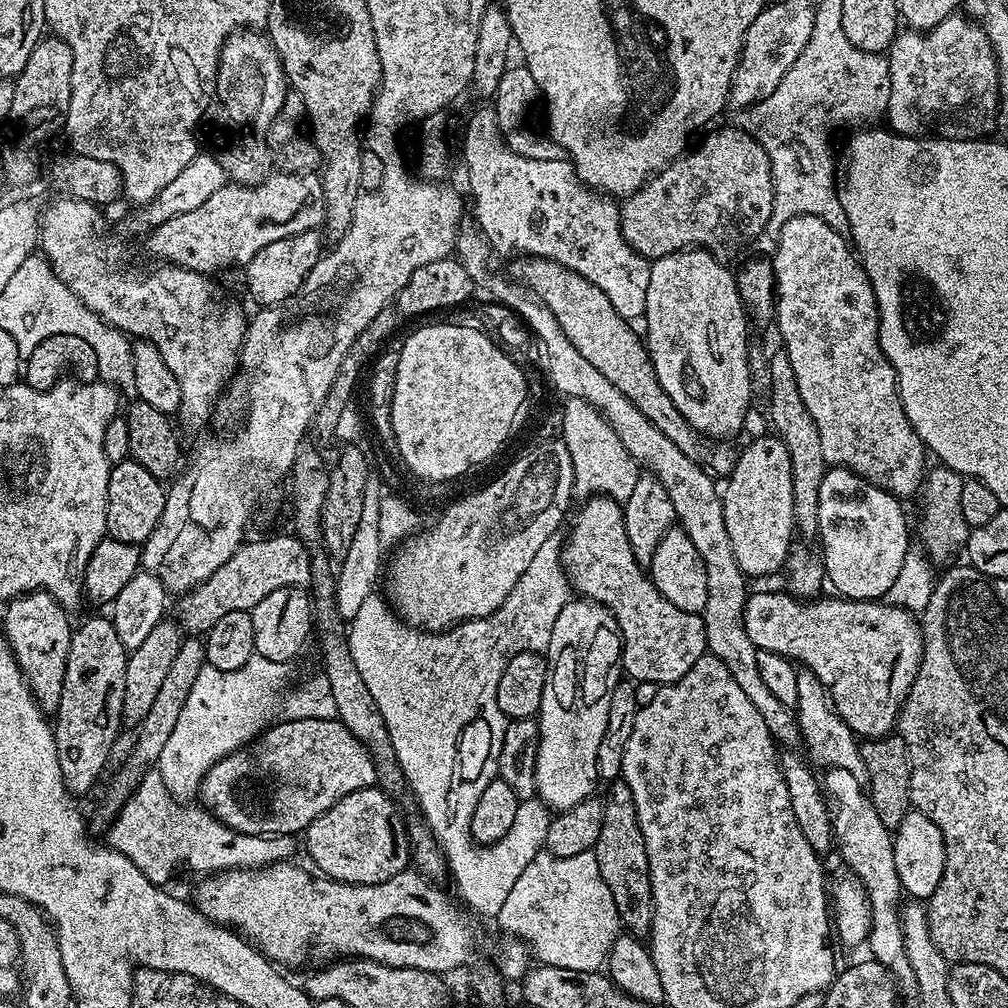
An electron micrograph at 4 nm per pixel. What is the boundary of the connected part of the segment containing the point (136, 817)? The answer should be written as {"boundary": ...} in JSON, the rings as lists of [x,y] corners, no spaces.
{"boundary":[[[158,770],[145,771],[140,784],[133,790],[128,800],[121,806],[116,819],[107,829],[107,843],[117,848],[150,882],[161,886],[185,864],[199,874],[215,874],[227,868],[263,867],[293,859],[298,848],[295,835],[255,836],[234,830],[216,819],[203,807],[181,806],[172,799],[162,782]]]}

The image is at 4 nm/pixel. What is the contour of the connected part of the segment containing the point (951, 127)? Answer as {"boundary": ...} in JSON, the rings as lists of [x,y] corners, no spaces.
{"boundary":[[[953,14],[938,22],[938,26],[927,30],[904,30],[897,35],[892,47],[886,53],[888,68],[886,67],[886,95],[888,110],[886,124],[891,131],[899,132],[902,136],[926,136],[935,134],[942,140],[979,140],[993,135],[998,128],[998,113],[1000,110],[1000,66],[996,62],[996,51],[992,43],[979,24],[973,22],[967,15]]]}

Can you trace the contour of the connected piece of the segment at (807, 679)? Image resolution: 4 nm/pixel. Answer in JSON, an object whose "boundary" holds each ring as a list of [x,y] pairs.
{"boundary":[[[801,667],[797,671],[796,677],[798,678],[798,702],[794,711],[803,745],[806,748],[808,746],[809,750],[824,763],[824,766],[850,770],[850,774],[854,774],[854,778],[858,778],[862,782],[867,781],[868,771],[860,757],[858,737],[836,713],[836,707],[832,705],[832,699],[826,686],[822,686],[822,682],[816,675],[805,667]]]}

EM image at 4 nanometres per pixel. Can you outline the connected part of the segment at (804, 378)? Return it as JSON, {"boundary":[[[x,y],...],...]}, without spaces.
{"boundary":[[[795,216],[779,228],[777,236],[780,237],[776,240],[776,253],[770,256],[773,272],[776,275],[774,323],[776,322],[776,328],[780,331],[780,340],[784,343],[781,344],[782,351],[788,355],[790,367],[794,369],[794,379],[798,382],[802,402],[806,402],[806,410],[810,410],[810,418],[814,418],[814,426],[818,426],[818,435],[822,441],[822,458],[826,458],[826,462],[830,466],[850,468],[872,484],[886,489],[893,496],[905,498],[904,496],[914,495],[916,491],[919,493],[925,483],[924,456],[926,457],[926,449],[922,438],[918,438],[914,426],[910,426],[910,422],[906,418],[906,410],[900,401],[900,387],[896,385],[896,371],[894,366],[890,366],[880,345],[878,335],[880,315],[878,314],[878,302],[874,298],[874,286],[870,284],[870,278],[866,274],[864,265],[854,255],[849,241],[845,237],[844,241],[840,235],[841,233],[837,229],[832,228],[825,220],[817,216]]]}

